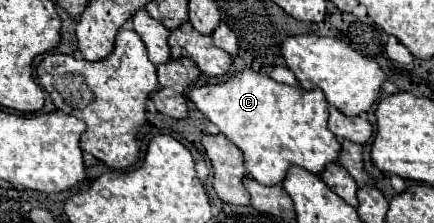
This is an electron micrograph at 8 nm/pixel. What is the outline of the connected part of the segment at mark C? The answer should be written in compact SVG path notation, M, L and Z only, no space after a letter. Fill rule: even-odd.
M247 68L247 70L237 72L225 82L191 88L187 98L197 106L199 112L207 116L207 120L211 120L221 130L221 134L225 134L243 152L245 170L259 184L265 184L265 186L281 184L291 164L307 168L313 174L319 174L321 168L325 168L325 164L337 162L339 140L327 128L327 116L329 116L327 100L319 88L305 90L301 86L281 84L269 76L263 76Z

